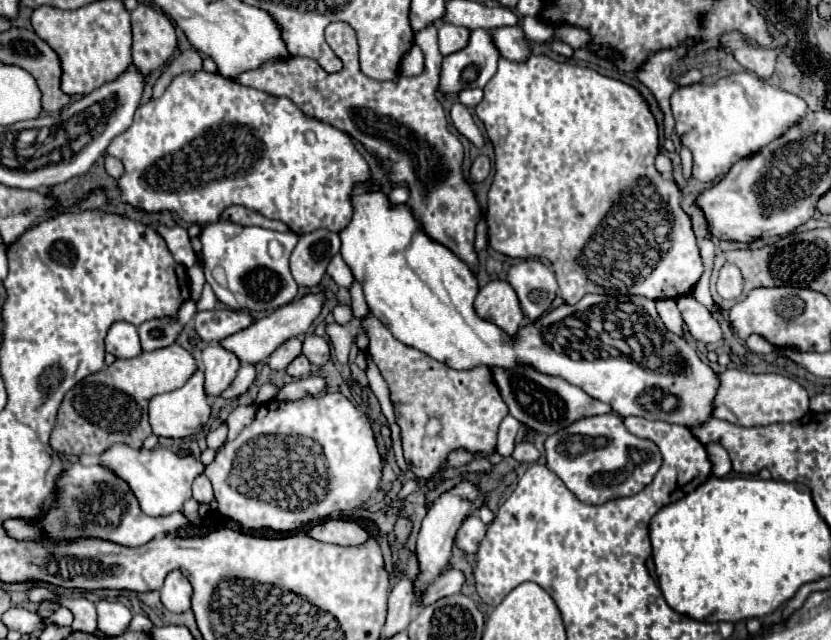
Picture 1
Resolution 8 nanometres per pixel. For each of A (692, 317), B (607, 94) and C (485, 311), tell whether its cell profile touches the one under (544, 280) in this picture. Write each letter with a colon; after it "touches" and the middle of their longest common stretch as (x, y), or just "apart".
A: apart
B: touches (550, 267)
C: touches (517, 297)

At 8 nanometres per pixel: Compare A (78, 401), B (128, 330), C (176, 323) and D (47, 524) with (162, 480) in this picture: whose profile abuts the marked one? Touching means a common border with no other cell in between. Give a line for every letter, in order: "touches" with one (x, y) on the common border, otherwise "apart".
A: touches (125, 444)
B: apart
C: apart
D: touches (136, 496)

